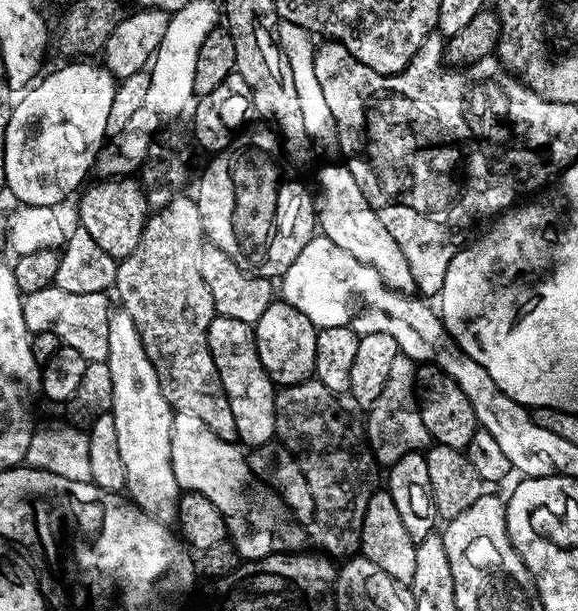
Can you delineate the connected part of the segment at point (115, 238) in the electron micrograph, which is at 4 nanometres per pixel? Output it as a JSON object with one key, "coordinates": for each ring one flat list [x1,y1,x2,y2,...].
{"coordinates":[[101,178,98,181,98,184,90,183,80,193,82,196,77,204,77,216,81,220,78,221,80,227,85,228,87,234,95,238,95,242,99,242,100,248,107,250,107,254,111,254,119,262,124,256,130,256,139,246,145,221,151,215,151,205,144,187,136,179]]}

